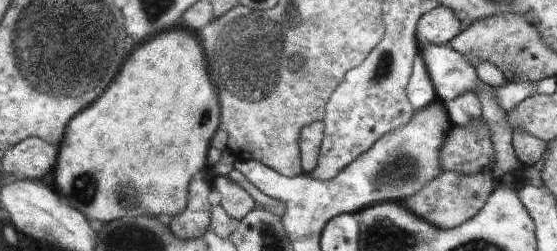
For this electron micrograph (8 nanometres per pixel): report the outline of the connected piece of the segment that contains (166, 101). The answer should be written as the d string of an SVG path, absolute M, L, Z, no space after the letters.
M173 29L173 31L167 31L163 35L157 35L155 39L149 39L147 43L139 45L127 57L125 69L119 71L119 79L115 79L115 83L111 83L111 91L107 91L107 95L103 95L103 99L99 99L99 103L93 103L87 111L83 111L83 115L77 115L71 121L66 138L60 145L60 156L57 163L59 167L56 167L57 173L53 175L55 183L61 189L59 194L63 200L67 199L65 203L71 204L71 207L75 207L89 219L95 219L99 223L109 223L113 219L123 219L123 217L143 217L143 215L153 215L165 220L175 217L187 207L187 187L189 187L193 175L205 167L209 139L215 133L217 125L219 125L217 95L215 95L215 89L207 77L203 49L199 47L197 39L193 39L189 33L185 33L181 29Z

